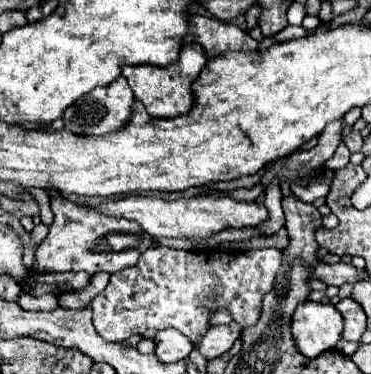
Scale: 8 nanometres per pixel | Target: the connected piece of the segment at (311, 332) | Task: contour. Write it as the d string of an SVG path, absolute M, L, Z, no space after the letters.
M304 302L292 316L292 334L296 348L306 358L316 358L336 346L344 330L344 318L332 304Z

